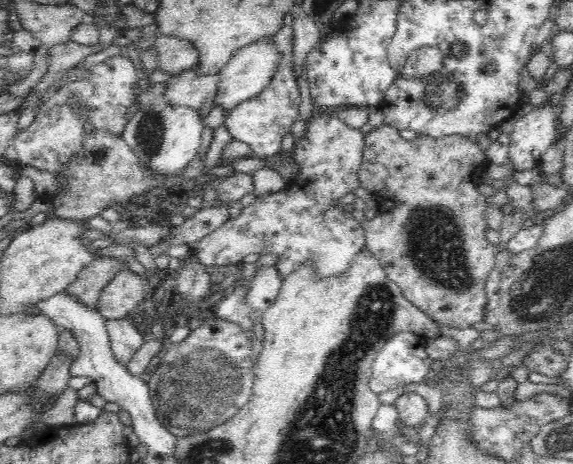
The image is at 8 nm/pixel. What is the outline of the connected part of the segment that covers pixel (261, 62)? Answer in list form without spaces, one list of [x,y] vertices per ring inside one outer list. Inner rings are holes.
[[[274,37],[262,38],[261,41],[240,49],[218,72],[218,87],[213,102],[215,106],[221,107],[223,110],[234,110],[247,99],[258,95],[276,73],[279,59],[280,52],[274,46]]]

